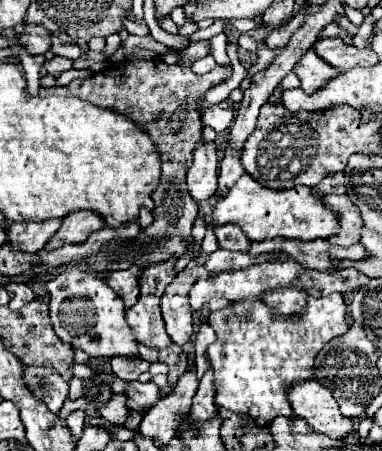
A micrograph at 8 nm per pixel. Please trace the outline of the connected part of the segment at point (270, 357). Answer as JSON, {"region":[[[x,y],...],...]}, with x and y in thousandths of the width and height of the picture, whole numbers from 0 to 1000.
{"region":[[[890,650],[801,663],[801,685],[780,703],[717,703],[686,663],[607,667],[545,698],[545,721],[565,734],[565,756],[545,769],[571,858],[565,894],[613,916],[660,925],[681,947],[717,925],[764,925],[749,858],[785,840],[822,840],[822,792],[874,747],[911,734],[906,672]]]}

